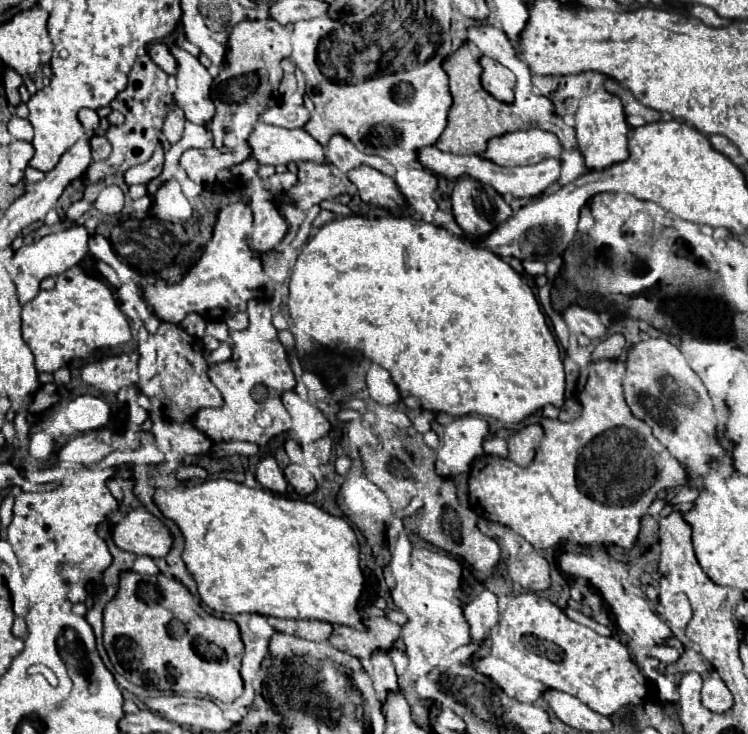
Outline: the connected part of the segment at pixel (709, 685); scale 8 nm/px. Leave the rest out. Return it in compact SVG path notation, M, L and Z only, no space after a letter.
M712 674L704 680L702 686L702 706L712 712L726 712L732 706L732 694L726 688L724 680Z

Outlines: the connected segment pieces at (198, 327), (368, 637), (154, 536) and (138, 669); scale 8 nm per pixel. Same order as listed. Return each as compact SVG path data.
M188 314L184 320L182 320L182 324L180 324L190 336L198 336L198 338L202 338L206 332L204 332L204 328L206 328L206 322L204 322L204 318L200 316L200 314Z
M364 618L364 632L356 632L356 628L344 628L344 626L336 626L332 636L330 636L330 644L338 650L344 650L356 658L368 658L374 650L390 650L394 640L400 636L400 626L390 622L388 618Z
M146 508L130 510L122 522L110 526L114 544L132 554L146 554L150 558L166 556L172 538L166 526L156 520Z
M124 570L118 576L118 592L104 608L104 648L114 670L138 686L154 686L160 692L196 692L218 702L232 702L242 694L240 662L244 644L238 624L208 614L186 586L164 574L138 574Z

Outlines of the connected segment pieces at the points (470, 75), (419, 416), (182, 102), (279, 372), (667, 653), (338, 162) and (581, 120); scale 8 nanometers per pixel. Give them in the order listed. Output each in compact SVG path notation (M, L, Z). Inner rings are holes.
M466 40L460 48L448 54L448 60L444 60L444 72L448 72L448 80L450 80L448 88L452 92L452 112L448 112L448 128L444 128L440 140L436 140L436 148L440 148L442 152L480 154L486 150L490 138L526 128L526 122L522 122L512 112L510 104L496 100L480 86L482 68L478 64L478 58L480 58L480 50L476 48L476 44Z
M416 412L416 416L414 416L414 420L412 420L412 424L414 424L414 428L418 430L418 432L428 432L430 430L430 422L434 420L434 414L432 412Z
M172 46L172 54L176 56L176 64L180 64L176 72L178 80L178 90L174 94L176 104L184 110L184 116L190 122L208 124L210 118L214 116L214 104L208 98L212 76L190 52Z
M252 298L248 302L248 328L230 330L226 340L226 344L232 346L232 354L236 358L212 364L208 370L208 376L220 390L224 404L220 408L202 408L196 412L196 416L192 416L190 424L200 428L200 432L206 436L212 436L216 444L228 440L254 440L256 426L264 430L266 438L278 436L290 428L290 414L286 412L280 396L286 390L294 390L296 380L286 360L286 352L278 342L278 330L272 326L272 316L274 312L270 304Z
M664 644L664 648L648 648L648 656L652 658L658 658L660 662L666 662L666 664L672 664L678 660L680 652L668 644Z
M336 134L332 136L332 140L328 142L328 146L324 148L326 152L326 158L330 164L334 164L336 168L340 168L342 172L350 172L352 168L356 166L362 166L362 164L368 164L368 166L374 166L376 170L388 174L388 176L394 176L394 168L380 156L368 156L364 152L360 152L348 138L344 138L342 134Z
M600 88L584 96L578 112L574 114L574 120L576 120L578 148L584 156L586 168L602 170L604 166L612 166L630 156L628 154L628 124L626 124L626 116L622 110L622 102L616 94L610 94Z

